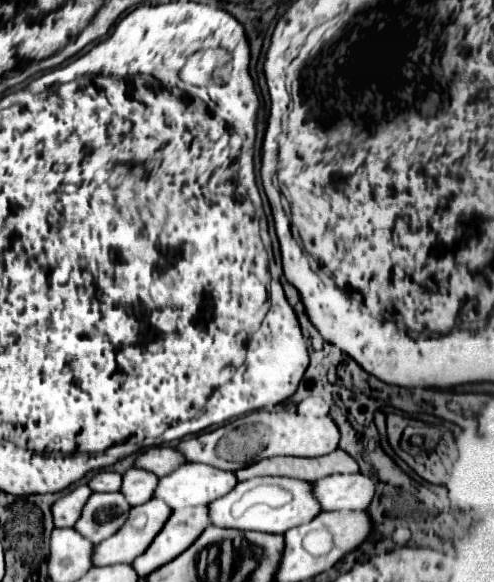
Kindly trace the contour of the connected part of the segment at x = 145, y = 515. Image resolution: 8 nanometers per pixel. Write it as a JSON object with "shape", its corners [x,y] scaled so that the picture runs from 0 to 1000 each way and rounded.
{"shape":[[[314,856],[285,869],[265,873],[265,883],[261,883],[253,904],[237,918],[229,918],[225,924],[217,924],[192,938],[188,969],[192,973],[225,973],[225,969],[241,969],[241,966],[269,966],[281,952],[289,952],[289,945],[298,945],[298,938],[310,931],[314,918],[322,918],[322,911],[334,904],[342,887],[346,887],[346,873],[334,863],[314,859]]]}

